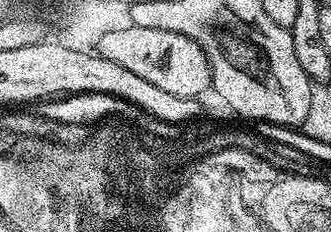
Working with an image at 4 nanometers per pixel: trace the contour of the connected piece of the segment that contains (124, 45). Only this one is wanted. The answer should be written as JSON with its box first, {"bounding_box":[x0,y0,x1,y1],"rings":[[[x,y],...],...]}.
{"bounding_box":[96,26,212,99],"rings":[[[132,26],[100,37],[96,51],[108,61],[116,61],[116,65],[124,65],[128,73],[136,73],[136,77],[144,77],[144,81],[150,81],[152,85],[164,89],[167,93],[176,93],[176,97],[198,99],[212,87],[210,58],[202,52],[200,45],[196,45],[196,41],[178,35],[174,31]]]}

